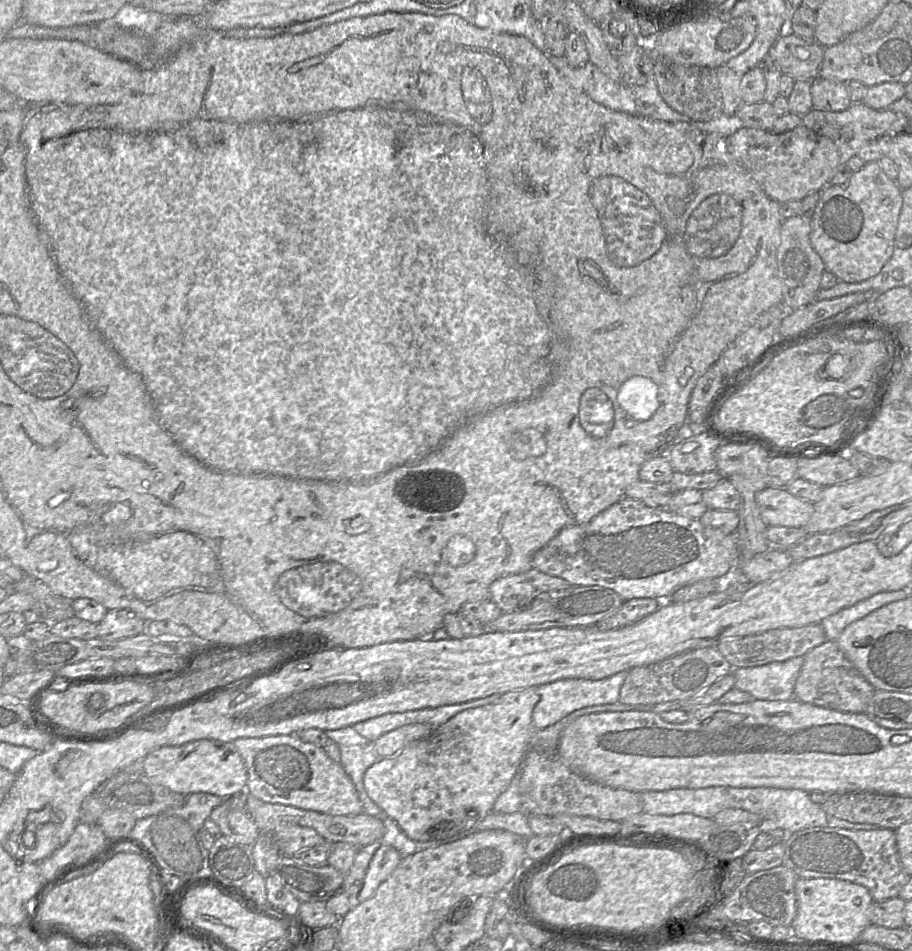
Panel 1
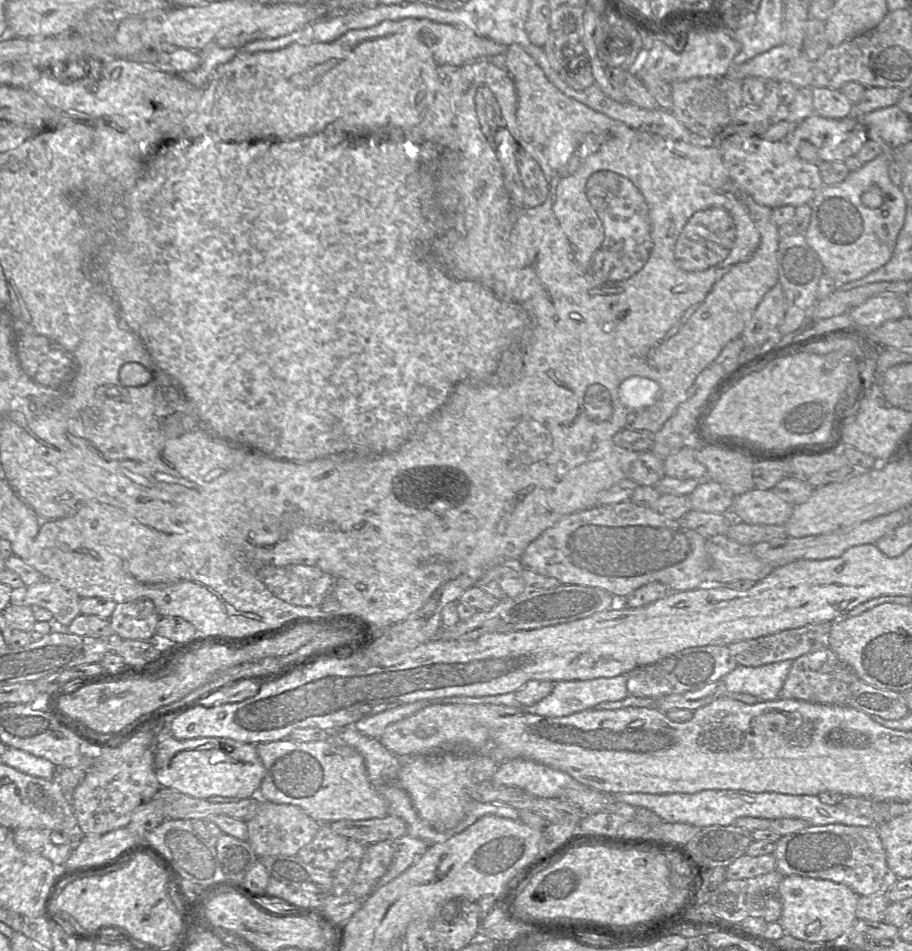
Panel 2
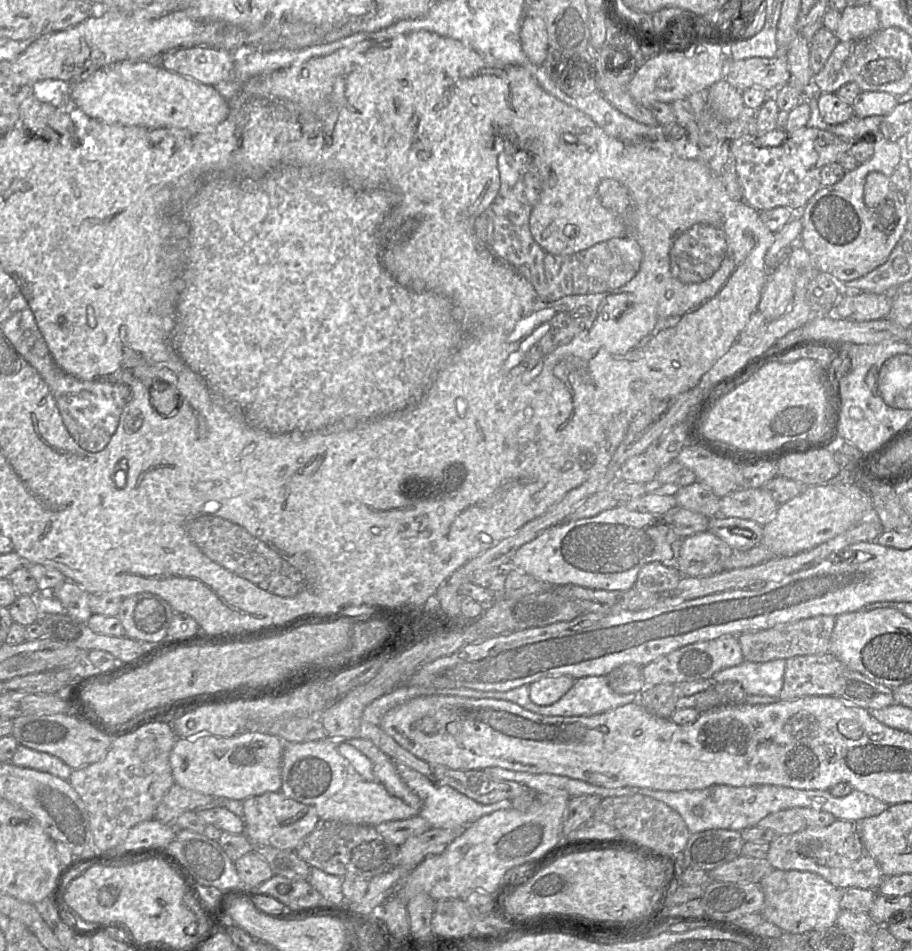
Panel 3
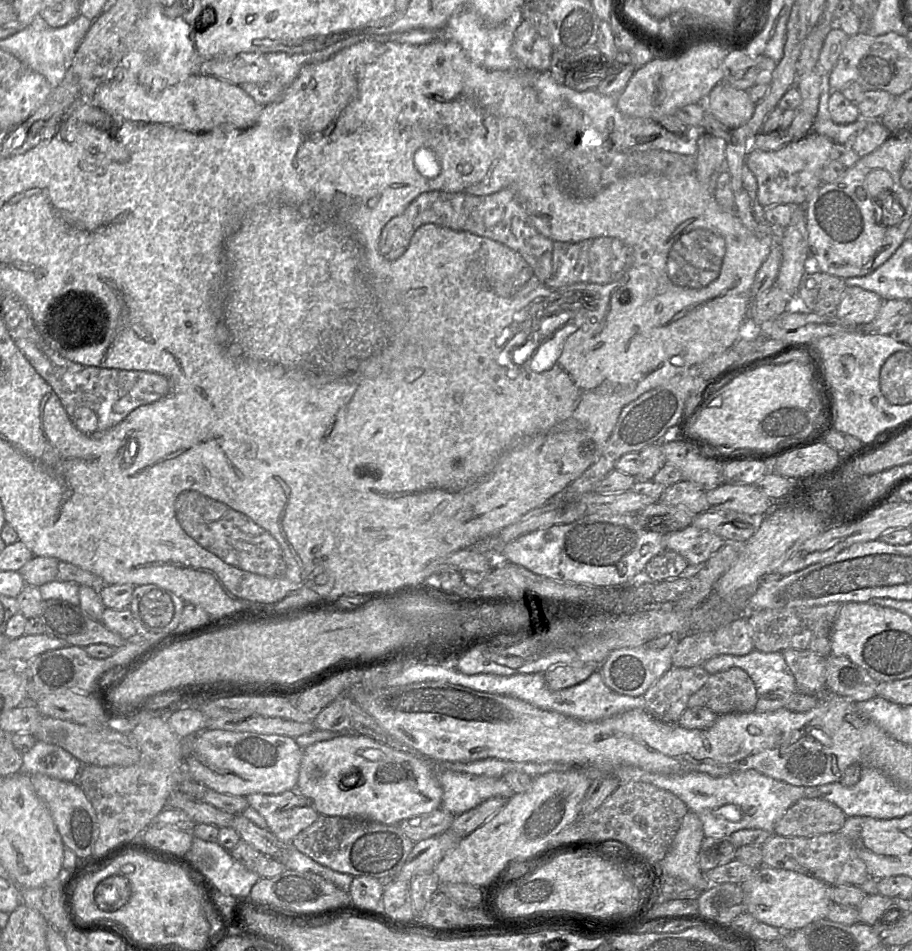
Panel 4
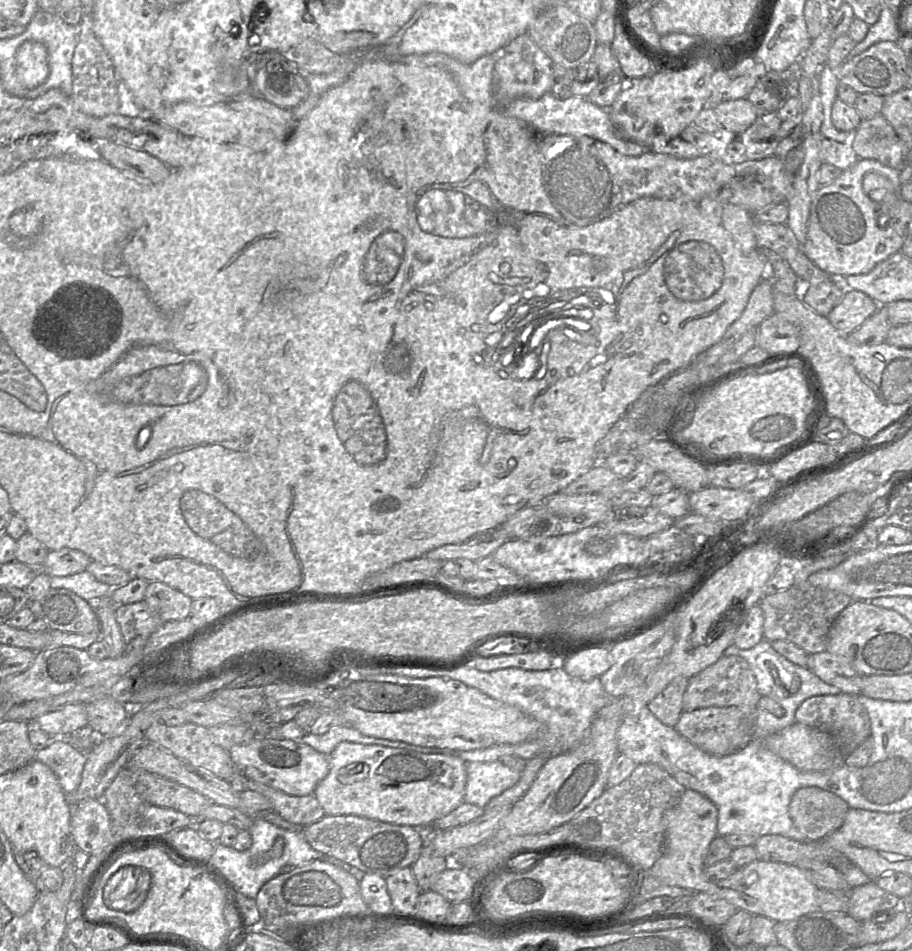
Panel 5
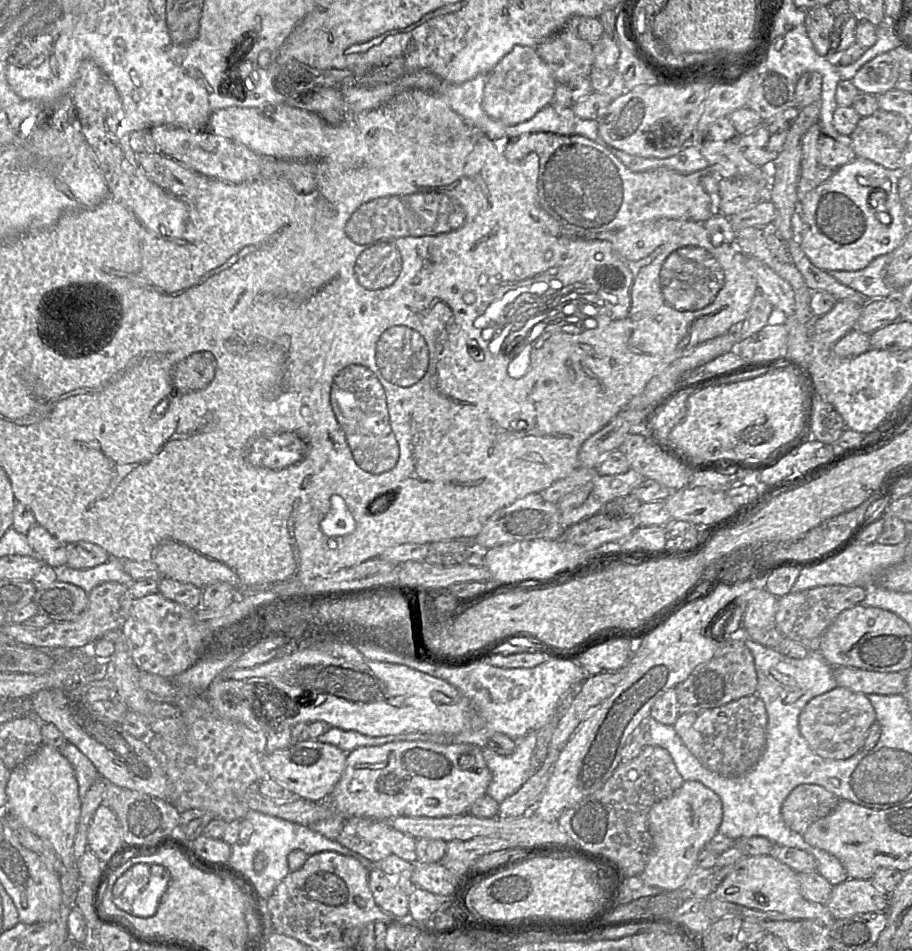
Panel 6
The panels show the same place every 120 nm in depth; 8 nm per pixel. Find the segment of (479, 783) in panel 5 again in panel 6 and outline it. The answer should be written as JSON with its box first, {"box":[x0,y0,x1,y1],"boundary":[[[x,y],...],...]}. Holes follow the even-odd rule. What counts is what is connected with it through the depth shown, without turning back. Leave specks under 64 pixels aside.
{"box":[482,731,537,803],"boundary":[[[537,731],[528,732],[514,740],[515,749],[510,755],[500,755],[488,746],[482,748],[483,758],[491,772],[491,781],[486,789],[486,795],[491,796],[498,803],[514,794],[532,774],[532,754],[536,746]]]}

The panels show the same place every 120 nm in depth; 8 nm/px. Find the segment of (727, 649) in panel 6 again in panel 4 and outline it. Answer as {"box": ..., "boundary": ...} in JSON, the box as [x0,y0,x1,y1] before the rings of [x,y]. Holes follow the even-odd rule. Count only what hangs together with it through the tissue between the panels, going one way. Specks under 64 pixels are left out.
{"box":[688,667,759,715],"boundary":[[[732,667],[709,675],[705,684],[688,700],[689,708],[708,708],[717,715],[754,711],[759,695],[751,677],[741,668]]]}

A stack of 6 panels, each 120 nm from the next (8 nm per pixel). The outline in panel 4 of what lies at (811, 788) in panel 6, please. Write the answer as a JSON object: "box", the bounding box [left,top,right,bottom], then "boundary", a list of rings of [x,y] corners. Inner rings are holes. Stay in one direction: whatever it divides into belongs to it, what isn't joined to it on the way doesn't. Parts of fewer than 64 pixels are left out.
{"box":[774,798,847,837],"boundary":[[[802,798],[776,823],[774,834],[812,837],[839,832],[847,816],[840,807],[821,798]]]}

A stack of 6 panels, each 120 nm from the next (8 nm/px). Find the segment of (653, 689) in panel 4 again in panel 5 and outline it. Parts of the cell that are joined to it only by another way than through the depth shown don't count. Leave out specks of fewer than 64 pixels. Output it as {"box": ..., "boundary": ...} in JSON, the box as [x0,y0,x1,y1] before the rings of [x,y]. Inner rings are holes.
{"box":[648,677,689,727],"boundary":[[[678,677],[670,682],[649,703],[648,708],[665,725],[674,727],[683,713],[683,696],[689,678]]]}

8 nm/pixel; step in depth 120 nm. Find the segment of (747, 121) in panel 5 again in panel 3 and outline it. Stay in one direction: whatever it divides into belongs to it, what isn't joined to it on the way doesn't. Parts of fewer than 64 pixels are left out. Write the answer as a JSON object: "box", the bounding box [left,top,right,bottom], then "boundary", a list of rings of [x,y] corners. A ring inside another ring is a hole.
{"box":[708,79,745,122],"boundary":[[[725,79],[714,83],[708,89],[708,105],[721,122],[730,122],[745,113],[742,91]]]}

